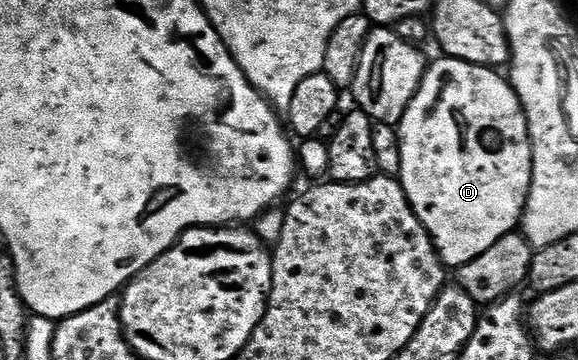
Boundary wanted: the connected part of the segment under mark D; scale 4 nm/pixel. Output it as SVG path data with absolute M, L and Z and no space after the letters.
M438 57L435 63L433 60L427 66L422 83L412 97L404 117L396 125L396 130L400 141L400 173L397 178L408 197L411 209L416 213L416 217L420 217L424 229L428 229L434 242L434 248L438 250L438 256L441 257L447 268L460 268L475 257L480 257L480 253L485 253L492 245L496 245L496 241L500 241L500 237L515 234L516 228L521 224L532 185L532 145L528 133L528 121L522 108L522 99L514 91L513 85L505 74L499 73L493 67L481 67L472 65L468 61Z

